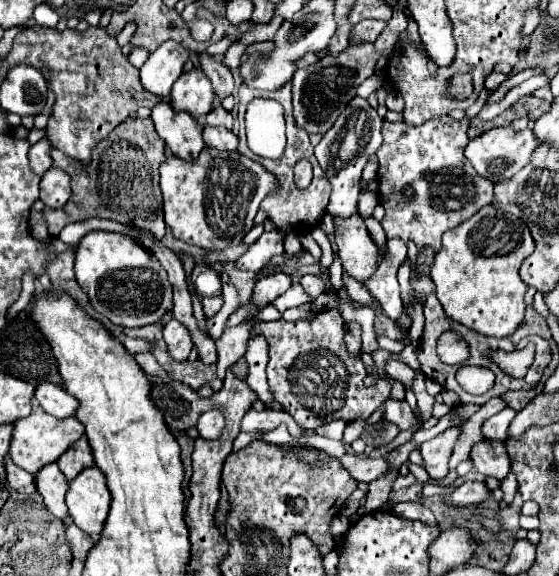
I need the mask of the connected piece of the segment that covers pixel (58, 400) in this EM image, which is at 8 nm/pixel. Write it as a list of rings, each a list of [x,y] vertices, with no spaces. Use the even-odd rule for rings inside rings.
[[[51,382],[39,384],[37,390],[35,390],[35,398],[39,400],[41,408],[47,414],[51,414],[51,416],[55,416],[59,420],[73,416],[75,410],[77,410],[77,406],[79,406],[77,398],[73,398],[65,388],[55,386]]]

